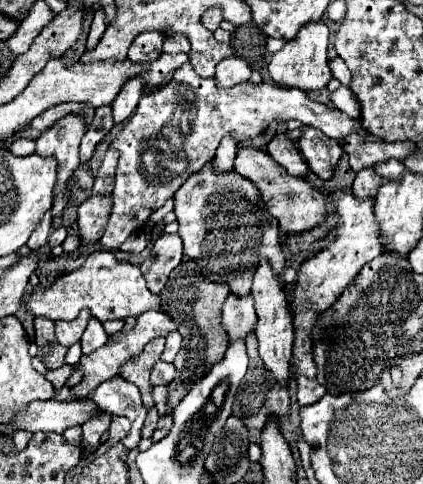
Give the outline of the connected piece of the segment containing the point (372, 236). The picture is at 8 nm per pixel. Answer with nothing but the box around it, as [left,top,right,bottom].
[291,192,381,406]

